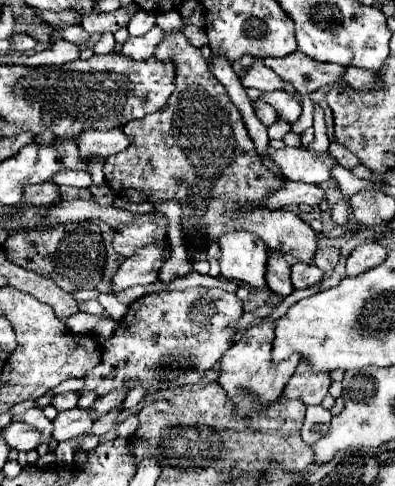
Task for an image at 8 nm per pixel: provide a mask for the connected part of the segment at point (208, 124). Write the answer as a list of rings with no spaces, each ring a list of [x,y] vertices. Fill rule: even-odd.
[[[164,32],[164,38],[162,38],[162,42],[160,42],[158,48],[156,48],[156,58],[162,60],[162,62],[172,62],[172,64],[174,64],[174,68],[176,68],[176,78],[174,78],[176,88],[174,88],[174,92],[170,94],[168,104],[166,104],[164,110],[158,110],[158,112],[154,112],[154,114],[148,114],[146,118],[140,118],[140,120],[132,120],[132,122],[128,122],[128,124],[124,126],[124,132],[132,138],[132,142],[130,142],[130,146],[128,146],[126,150],[122,150],[122,152],[116,154],[116,156],[110,156],[110,158],[104,162],[106,184],[114,190],[116,196],[120,196],[120,198],[124,198],[124,200],[128,200],[128,202],[164,202],[164,200],[178,200],[178,202],[184,206],[184,210],[188,212],[188,218],[200,218],[200,224],[202,224],[202,228],[204,228],[204,230],[194,230],[192,234],[188,234],[188,242],[186,242],[186,244],[188,244],[190,248],[206,248],[208,242],[212,242],[212,240],[218,242],[218,238],[224,236],[226,232],[230,232],[230,230],[248,230],[248,232],[256,234],[260,240],[264,240],[264,244],[266,244],[272,252],[292,254],[292,256],[294,256],[296,260],[300,260],[300,262],[310,262],[310,260],[314,258],[314,252],[316,252],[316,232],[314,232],[296,212],[290,212],[290,210],[284,210],[284,208],[280,208],[280,210],[270,210],[270,208],[266,206],[268,196],[274,194],[276,190],[282,190],[282,188],[286,186],[286,180],[284,180],[280,174],[274,174],[270,168],[266,168],[266,166],[262,164],[262,160],[258,158],[256,148],[254,148],[254,142],[250,140],[248,130],[246,130],[246,126],[244,126],[244,122],[242,122],[240,110],[238,110],[238,108],[232,104],[232,100],[228,98],[226,88],[220,86],[220,82],[216,80],[216,76],[210,72],[210,68],[208,68],[204,56],[200,54],[200,50],[194,48],[194,46],[182,36],[182,32],[170,32],[170,34]]]

